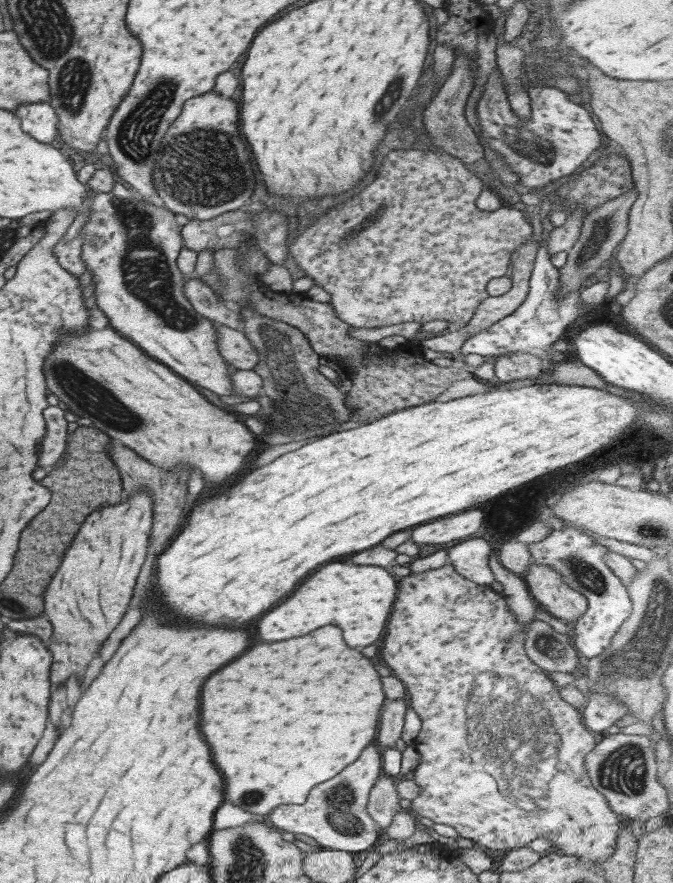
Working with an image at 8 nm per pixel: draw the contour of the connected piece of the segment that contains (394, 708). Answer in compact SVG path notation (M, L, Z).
M402 698L390 702L380 716L382 720L380 720L380 728L378 728L378 744L384 750L395 748L396 742L400 740L402 732L404 732L404 715L406 714L407 702L407 699Z

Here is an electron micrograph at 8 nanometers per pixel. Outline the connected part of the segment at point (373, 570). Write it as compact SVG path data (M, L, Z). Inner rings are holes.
M332 562L322 566L306 582L302 582L296 588L296 594L292 594L280 606L264 614L264 618L258 622L258 634L266 642L280 642L290 640L294 636L306 636L326 624L334 624L344 630L344 640L348 642L348 646L364 648L380 638L396 594L396 580L384 568Z

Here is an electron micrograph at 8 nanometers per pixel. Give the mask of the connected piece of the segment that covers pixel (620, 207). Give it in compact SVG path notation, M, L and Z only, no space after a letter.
M632 188L628 192L624 192L622 196L601 204L596 210L586 215L576 244L567 251L567 261L564 266L558 269L560 289L558 289L556 296L564 298L570 292L578 292L580 286L584 286L586 279L596 273L602 267L603 262L606 262L612 256L614 248L626 236L630 221L629 212L636 206L635 202L638 196L639 191L636 188Z

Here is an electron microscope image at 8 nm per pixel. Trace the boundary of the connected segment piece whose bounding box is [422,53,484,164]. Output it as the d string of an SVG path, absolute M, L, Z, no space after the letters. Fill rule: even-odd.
M458 53L455 56L453 69L450 76L437 92L437 95L423 109L423 123L426 125L428 135L434 145L442 151L462 159L465 163L473 163L484 158L484 150L473 129L468 125L464 115L464 108L467 102L466 96L471 92L474 85L472 79L471 58L466 53Z

